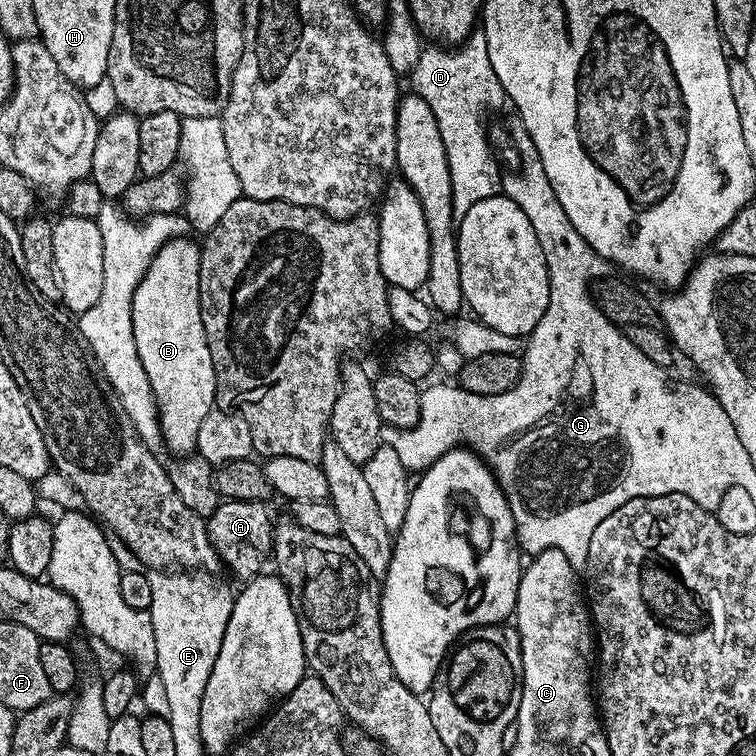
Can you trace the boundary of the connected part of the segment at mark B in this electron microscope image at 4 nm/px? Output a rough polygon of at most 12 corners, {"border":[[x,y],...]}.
{"border":[[199,243],[160,248],[131,302],[165,447],[216,401]]}

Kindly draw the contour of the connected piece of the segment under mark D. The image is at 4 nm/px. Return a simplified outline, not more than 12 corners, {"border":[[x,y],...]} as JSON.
{"border":[[483,27],[410,74],[446,146],[453,216],[501,195]]}

